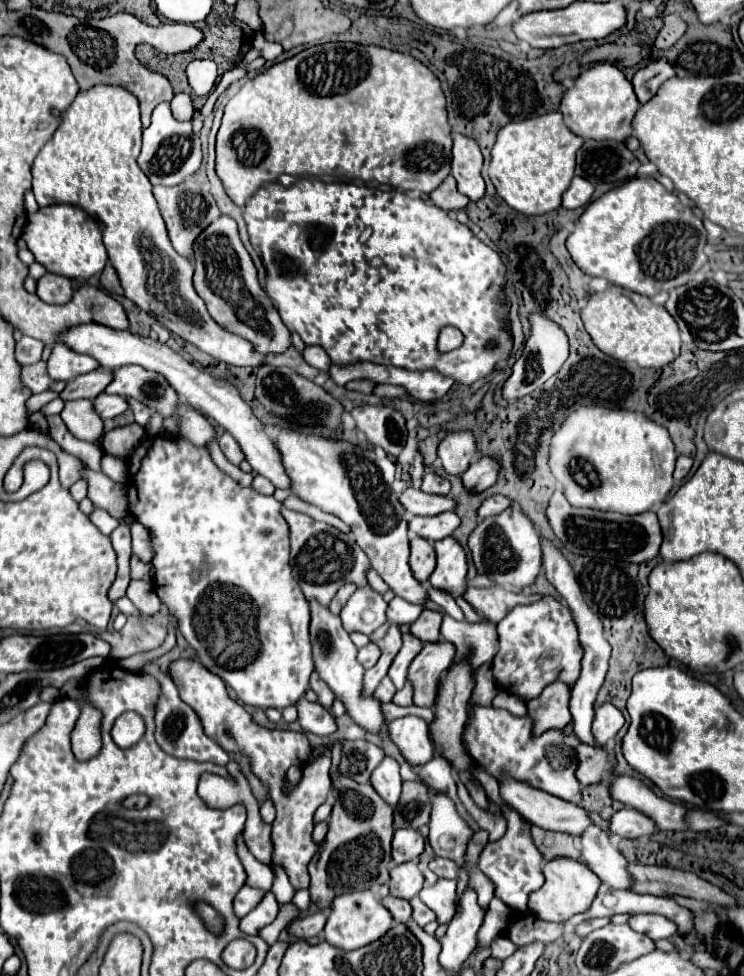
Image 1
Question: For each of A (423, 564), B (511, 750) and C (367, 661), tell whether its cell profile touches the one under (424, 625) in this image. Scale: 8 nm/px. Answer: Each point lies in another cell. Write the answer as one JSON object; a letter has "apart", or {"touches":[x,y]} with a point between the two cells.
{"A":"apart","B":"apart","C":"apart"}

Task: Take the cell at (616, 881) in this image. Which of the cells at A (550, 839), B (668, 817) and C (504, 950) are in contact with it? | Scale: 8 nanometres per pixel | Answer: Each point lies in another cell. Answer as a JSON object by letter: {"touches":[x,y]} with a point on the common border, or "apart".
{"A":{"touches":[578,849]},"B":"apart","C":"apart"}

